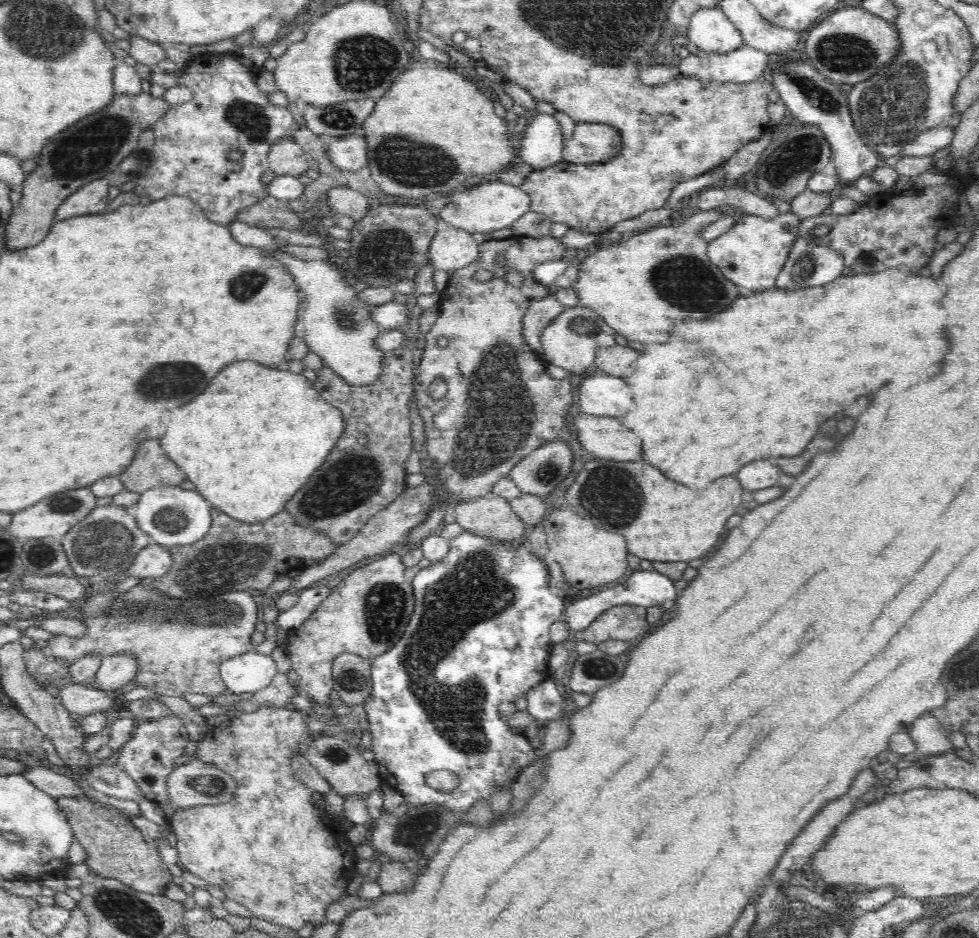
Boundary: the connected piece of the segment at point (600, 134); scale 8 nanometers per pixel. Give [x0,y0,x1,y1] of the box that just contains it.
[561,122,622,163]

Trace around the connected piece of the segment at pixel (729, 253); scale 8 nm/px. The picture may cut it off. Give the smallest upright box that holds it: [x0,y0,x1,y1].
[709,213,800,291]

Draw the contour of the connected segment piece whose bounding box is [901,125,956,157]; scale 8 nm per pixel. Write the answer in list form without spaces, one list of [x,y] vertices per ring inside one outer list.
[[[944,125],[927,130],[927,132],[920,134],[916,140],[906,145],[901,150],[901,156],[933,155],[937,150],[950,145],[955,133],[955,129]]]

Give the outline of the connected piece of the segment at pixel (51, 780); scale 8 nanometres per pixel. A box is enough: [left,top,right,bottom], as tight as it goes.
[22,766,101,803]

